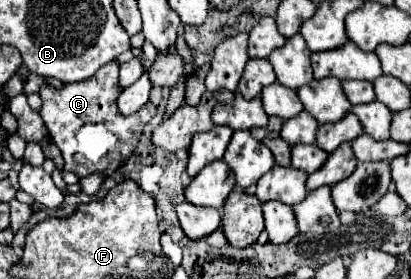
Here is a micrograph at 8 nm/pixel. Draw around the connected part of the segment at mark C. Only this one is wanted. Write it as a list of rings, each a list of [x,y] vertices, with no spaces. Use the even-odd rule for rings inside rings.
[[[110,62],[102,66],[94,74],[94,78],[64,84],[62,88],[44,86],[40,90],[40,116],[46,124],[48,136],[54,144],[58,144],[66,162],[64,168],[78,174],[80,178],[92,172],[104,172],[106,176],[110,176],[118,168],[118,164],[134,152],[144,126],[156,114],[156,106],[150,102],[132,116],[120,114],[116,106],[116,98],[122,92],[118,88],[118,68],[118,62]]]

